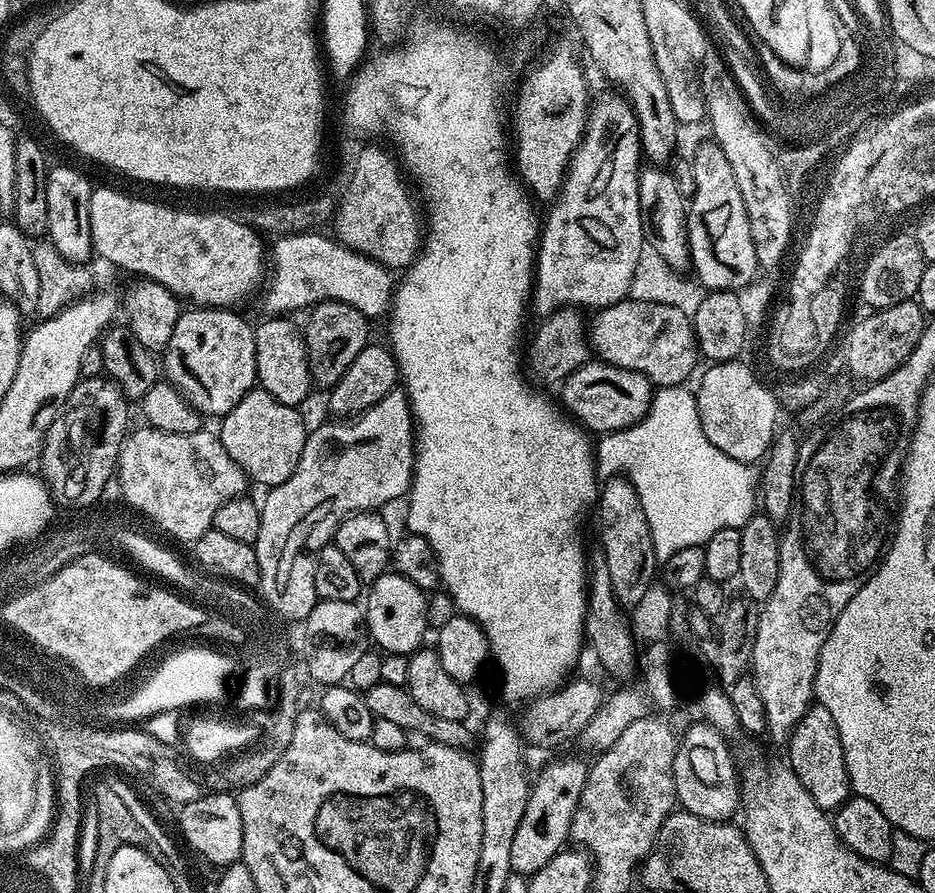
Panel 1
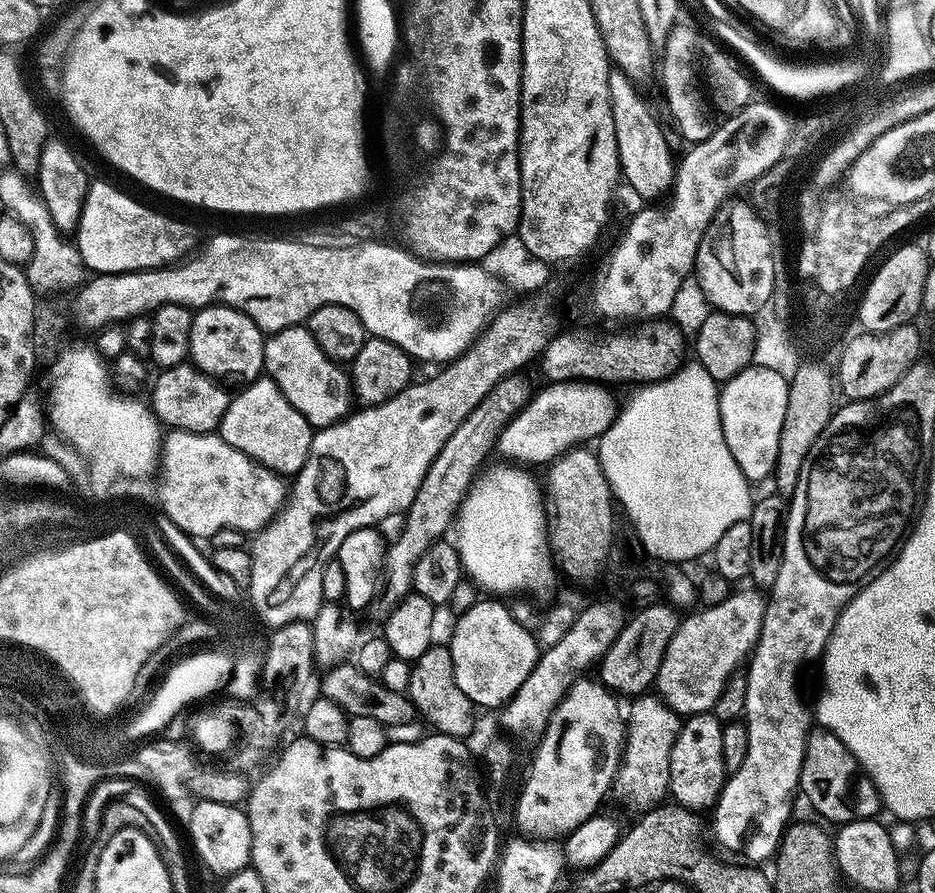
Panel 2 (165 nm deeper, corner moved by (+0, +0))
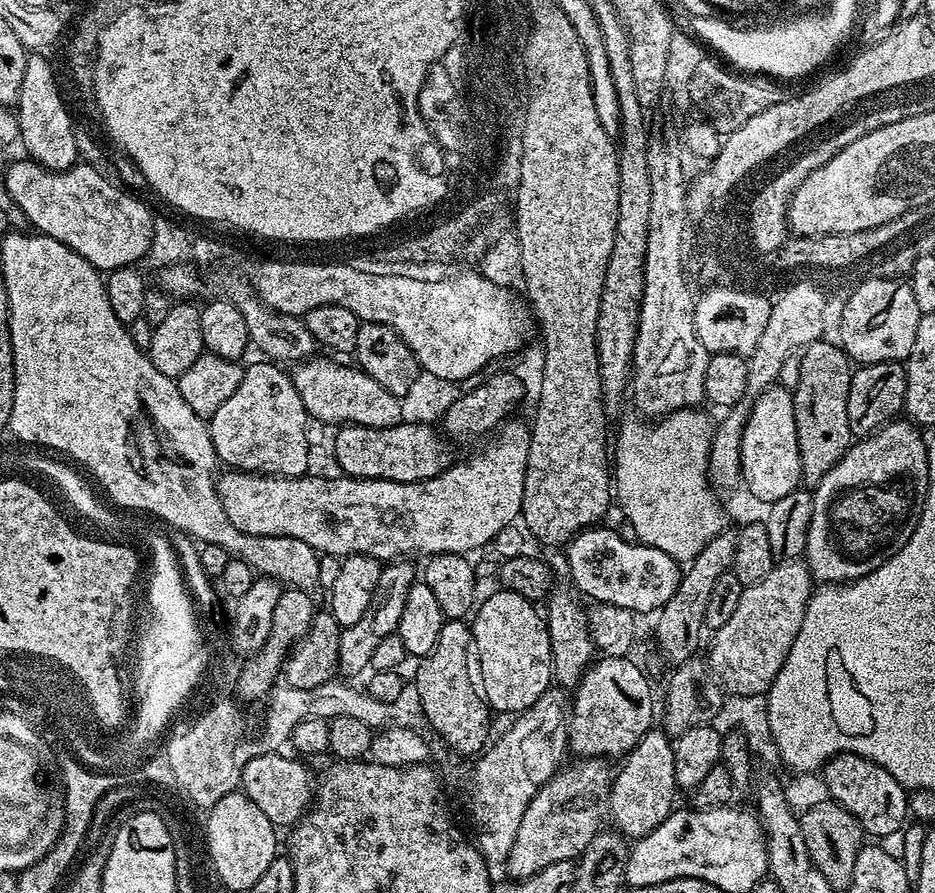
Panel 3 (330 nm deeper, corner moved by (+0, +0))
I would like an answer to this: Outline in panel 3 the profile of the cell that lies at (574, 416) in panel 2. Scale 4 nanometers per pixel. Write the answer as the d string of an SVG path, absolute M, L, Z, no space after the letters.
M403 422L389 428L363 428L357 424L341 427L336 436L336 464L343 475L354 476L357 480L389 480L407 484L429 480L454 463L454 456L448 449L449 441L436 430L431 424Z

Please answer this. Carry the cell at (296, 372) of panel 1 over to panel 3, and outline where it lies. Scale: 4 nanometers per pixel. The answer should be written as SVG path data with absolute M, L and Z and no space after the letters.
M317 354L311 360L301 360L290 372L294 390L298 390L298 398L302 398L302 406L313 421L321 420L324 424L336 424L335 426L357 424L363 428L389 428L401 423L402 406L399 396L378 386L378 382L361 372L359 367L351 363L339 364L336 361L339 359L323 355Z

